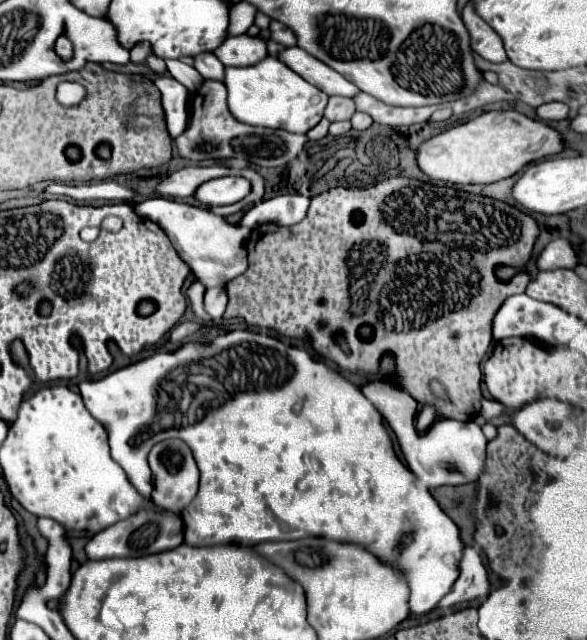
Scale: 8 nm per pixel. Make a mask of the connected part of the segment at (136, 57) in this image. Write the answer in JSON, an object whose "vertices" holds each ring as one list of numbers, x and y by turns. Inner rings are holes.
{"vertices":[[148,42,140,43,130,51,130,62,134,64,142,63,151,55,151,53,151,46]]}

